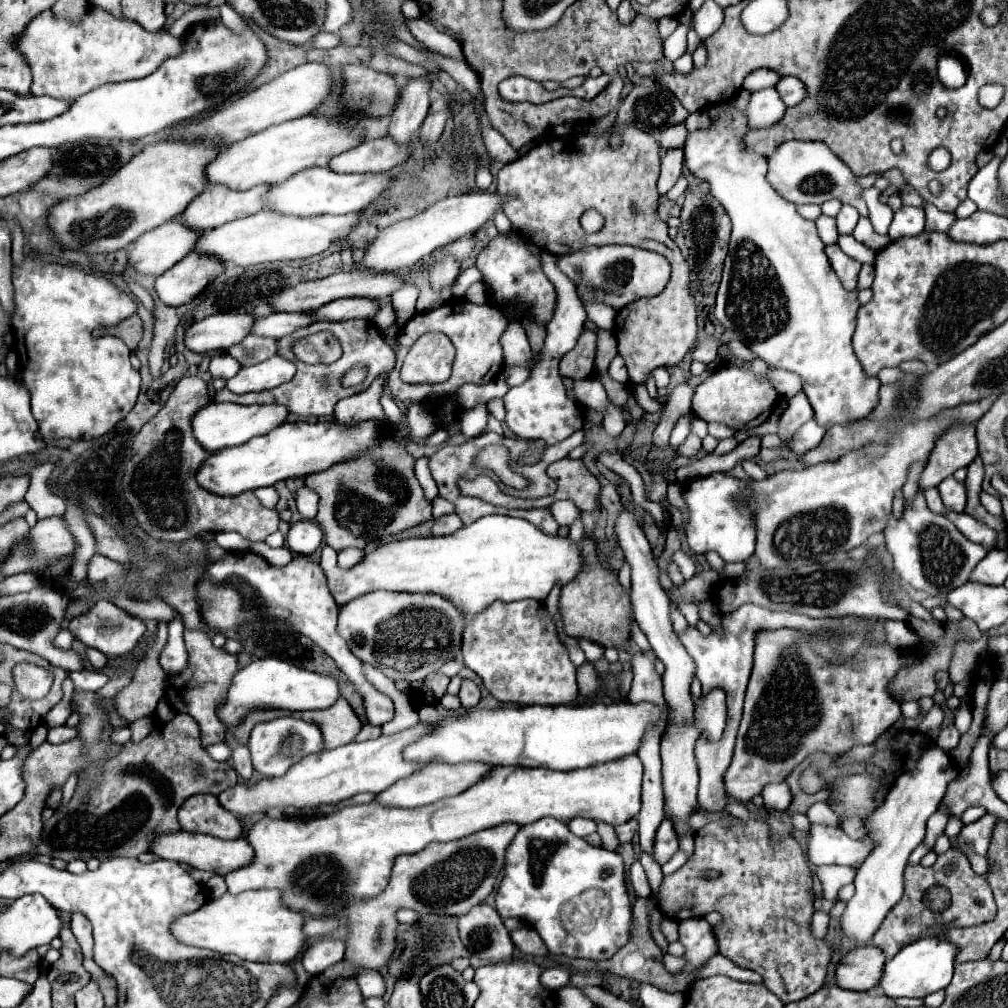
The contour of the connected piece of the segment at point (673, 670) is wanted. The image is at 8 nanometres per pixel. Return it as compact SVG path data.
M621 512L617 520L617 538L619 546L625 552L625 560L631 564L631 602L635 620L641 628L641 632L647 636L655 656L665 664L663 672L663 696L665 702L671 708L671 720L665 728L665 734L661 738L661 760L663 760L663 790L665 790L665 812L673 816L673 824L677 834L691 832L691 828L683 822L689 814L693 814L693 808L697 804L697 768L695 768L695 742L699 738L699 730L693 724L693 696L691 696L691 682L695 678L695 664L679 638L673 632L671 618L669 618L669 598L667 592L659 584L659 568L653 560L651 546L641 530L641 526L633 520L629 512Z

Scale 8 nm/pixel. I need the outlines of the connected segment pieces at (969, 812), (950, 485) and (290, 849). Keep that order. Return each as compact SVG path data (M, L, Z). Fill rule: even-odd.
M969 806L969 808L963 812L961 820L963 820L963 824L971 824L971 822L977 822L977 818L981 818L981 816L985 816L985 814L987 814L985 808L981 808L981 806Z
M947 478L941 482L941 498L947 510L963 512L967 502L967 488L963 482L957 482L955 478Z
M629 755L607 764L595 764L591 768L579 768L571 772L557 772L549 768L523 768L523 766L497 766L491 768L481 780L469 786L465 792L453 798L443 798L439 802L419 806L413 810L403 808L385 808L375 802L359 804L359 806L345 806L337 814L315 818L309 822L295 822L295 820L271 820L261 818L251 826L245 840L251 844L255 856L251 864L237 868L235 872L225 874L225 882L231 894L241 894L245 890L263 890L263 888L277 888L281 890L281 902L295 912L313 918L329 918L347 912L353 900L375 898L379 892L385 890L389 882L389 874L393 862L401 854L417 854L431 842L451 842L465 836L471 836L479 830L515 822L519 826L531 824L545 816L555 820L571 820L575 816L603 820L611 826L619 826L639 814L641 806L643 766L639 757Z

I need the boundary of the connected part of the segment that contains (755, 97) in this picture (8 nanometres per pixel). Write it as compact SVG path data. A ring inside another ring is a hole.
M763 88L751 92L747 106L747 124L749 128L769 128L783 118L785 104L779 98L775 88Z

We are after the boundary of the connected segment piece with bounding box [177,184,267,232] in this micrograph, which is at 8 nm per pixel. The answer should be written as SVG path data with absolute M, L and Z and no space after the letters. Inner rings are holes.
M209 184L199 196L195 196L195 200L179 214L177 220L181 220L185 228L199 232L211 230L219 224L251 216L251 212L259 212L263 208L261 196L265 190L265 184L245 192L235 192L221 184Z

